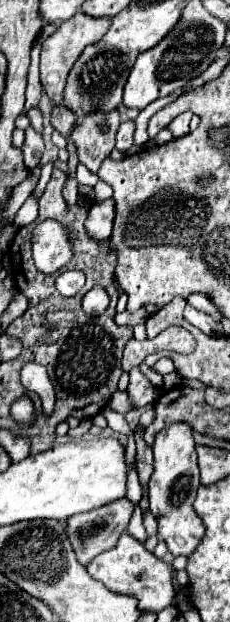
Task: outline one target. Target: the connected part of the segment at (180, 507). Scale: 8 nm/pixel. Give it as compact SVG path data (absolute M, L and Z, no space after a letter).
M171 424L157 434L153 444L153 474L149 480L149 508L159 524L159 536L167 542L173 556L189 556L201 542L205 526L193 512L193 500L201 486L193 432L185 424Z

